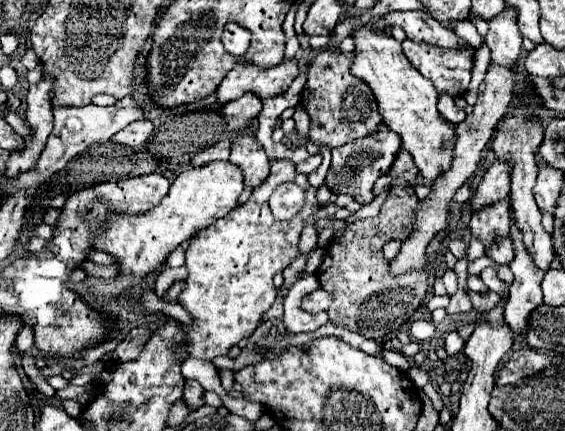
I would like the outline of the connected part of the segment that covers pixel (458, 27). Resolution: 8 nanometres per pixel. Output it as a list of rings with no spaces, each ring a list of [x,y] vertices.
[[[460,19],[460,21],[456,21],[456,23],[452,21],[450,27],[452,27],[452,31],[454,31],[458,37],[468,39],[468,43],[470,43],[472,47],[480,47],[482,37],[480,37],[480,33],[476,31],[476,27],[474,27],[472,21],[468,21],[468,19]]]

